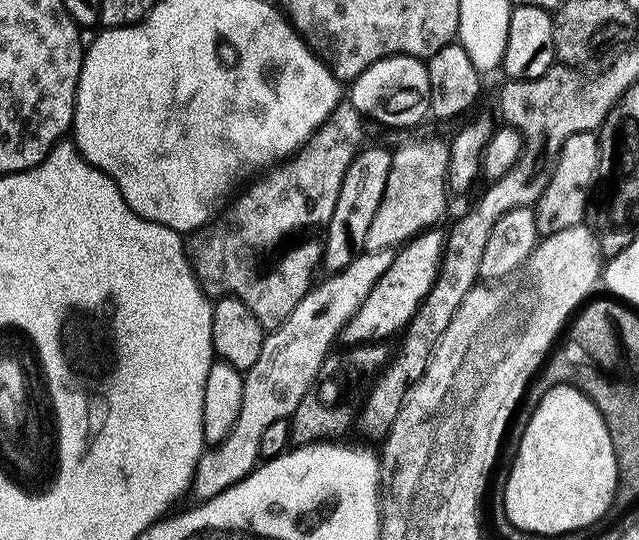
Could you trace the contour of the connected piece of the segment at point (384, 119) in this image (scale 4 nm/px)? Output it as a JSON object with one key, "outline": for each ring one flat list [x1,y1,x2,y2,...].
{"outline":[[387,56,384,60,373,62,373,66,350,81,349,88,349,102,360,117,388,124,391,128,411,128,423,119,428,119,431,110,427,65,418,56]]}

